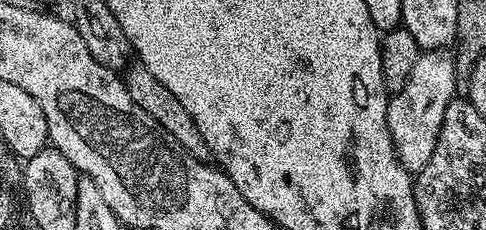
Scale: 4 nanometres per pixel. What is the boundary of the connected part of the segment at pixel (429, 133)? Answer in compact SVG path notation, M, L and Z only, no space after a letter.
M444 51L421 52L418 63L414 63L414 71L410 71L410 79L406 79L406 87L388 98L386 123L396 148L396 157L402 167L413 175L420 173L422 167L430 163L438 135L442 131L446 107L450 107L457 96L456 65L448 55Z

